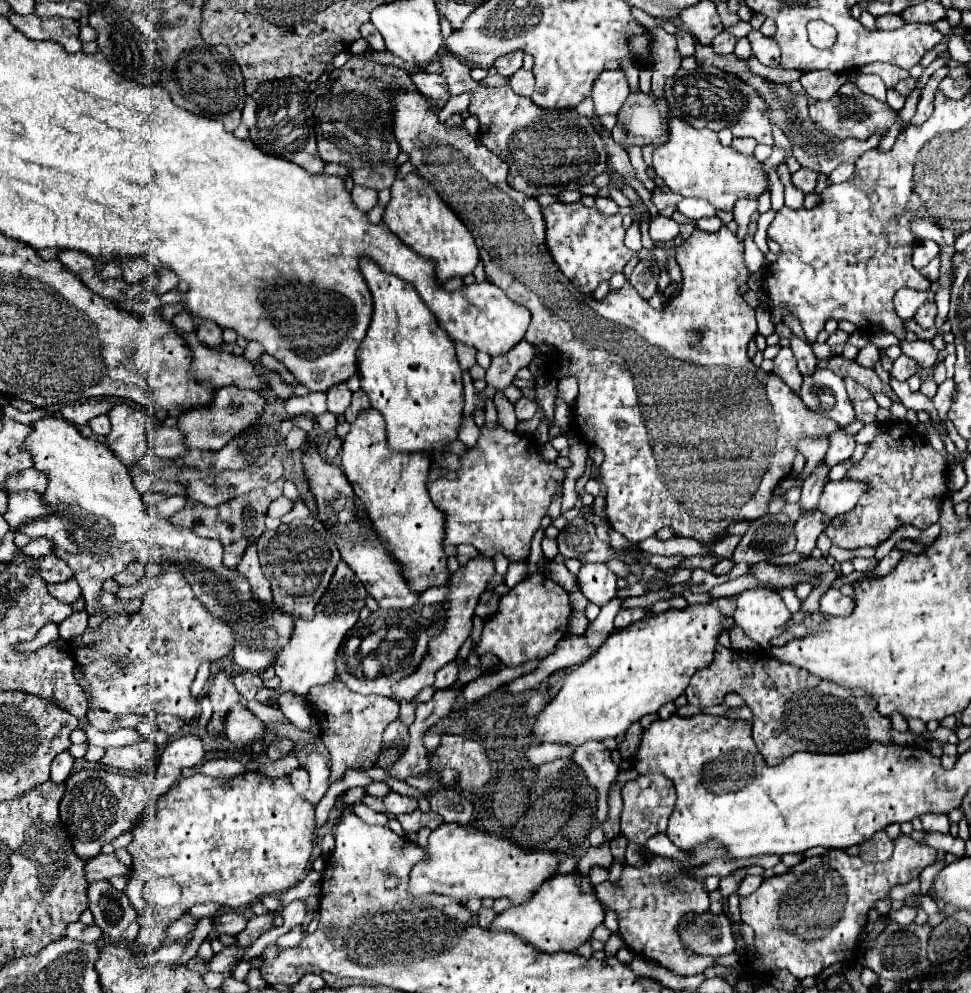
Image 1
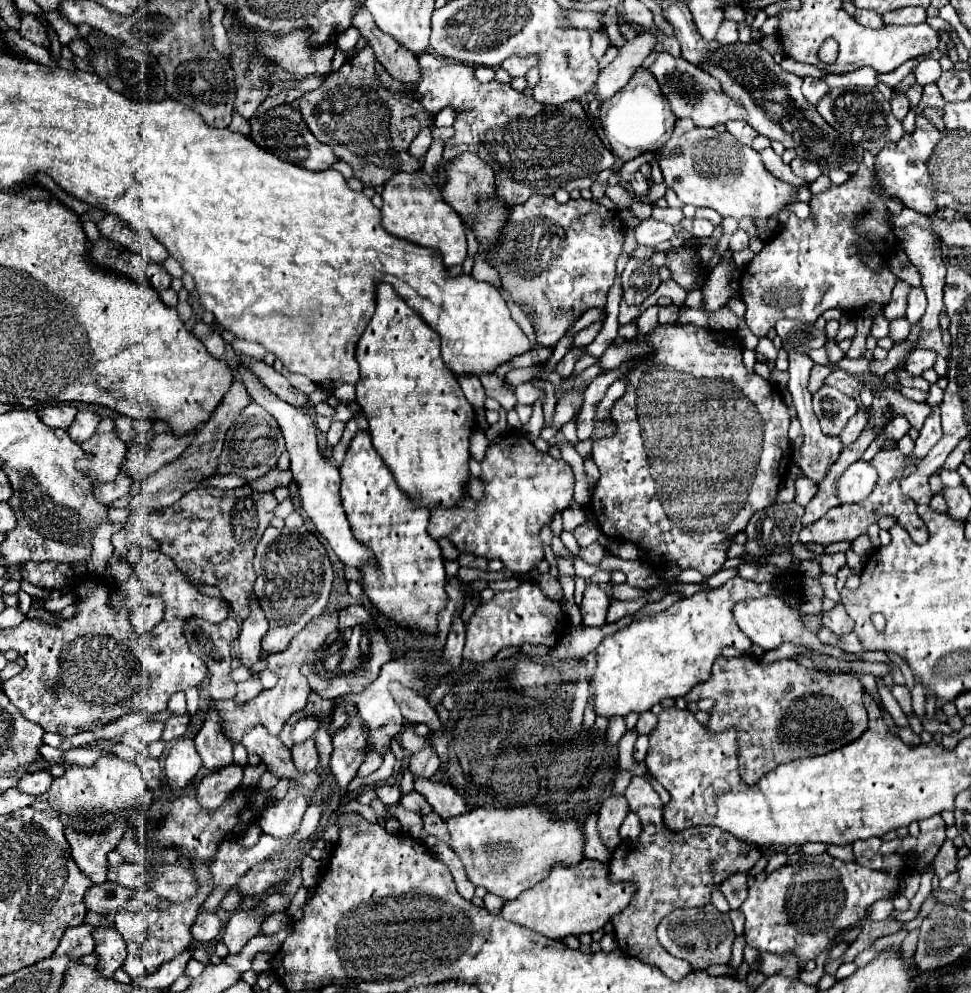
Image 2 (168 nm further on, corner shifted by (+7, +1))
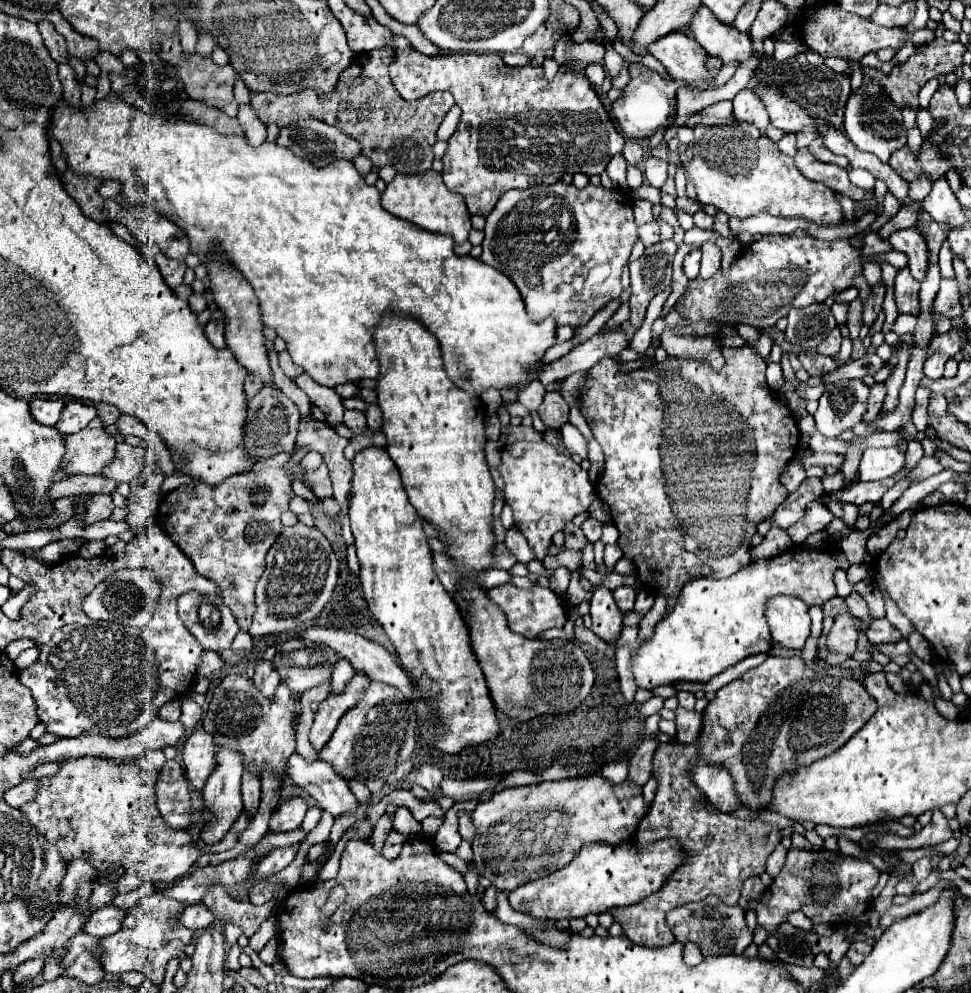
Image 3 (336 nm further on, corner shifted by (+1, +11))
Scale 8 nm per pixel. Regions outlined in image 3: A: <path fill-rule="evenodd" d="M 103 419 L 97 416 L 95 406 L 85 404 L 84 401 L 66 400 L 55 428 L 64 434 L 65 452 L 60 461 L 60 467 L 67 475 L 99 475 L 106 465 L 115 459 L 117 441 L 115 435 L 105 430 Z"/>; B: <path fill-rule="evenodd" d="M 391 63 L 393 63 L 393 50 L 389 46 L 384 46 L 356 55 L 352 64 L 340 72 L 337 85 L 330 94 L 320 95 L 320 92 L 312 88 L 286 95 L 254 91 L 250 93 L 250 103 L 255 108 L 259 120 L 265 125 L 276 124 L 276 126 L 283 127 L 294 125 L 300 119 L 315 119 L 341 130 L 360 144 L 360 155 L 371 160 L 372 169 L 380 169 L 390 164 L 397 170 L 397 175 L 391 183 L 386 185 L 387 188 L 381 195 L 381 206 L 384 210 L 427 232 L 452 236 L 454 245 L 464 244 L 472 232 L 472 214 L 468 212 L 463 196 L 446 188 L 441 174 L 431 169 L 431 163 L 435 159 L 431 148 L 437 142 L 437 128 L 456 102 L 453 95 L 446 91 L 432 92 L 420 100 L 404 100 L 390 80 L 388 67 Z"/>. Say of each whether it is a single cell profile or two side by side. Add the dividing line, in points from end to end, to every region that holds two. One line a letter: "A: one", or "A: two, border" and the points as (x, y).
A: two, border (96, 416), (79, 431), (64, 435)
B: two, border (430, 169), (409, 174), (397, 173)

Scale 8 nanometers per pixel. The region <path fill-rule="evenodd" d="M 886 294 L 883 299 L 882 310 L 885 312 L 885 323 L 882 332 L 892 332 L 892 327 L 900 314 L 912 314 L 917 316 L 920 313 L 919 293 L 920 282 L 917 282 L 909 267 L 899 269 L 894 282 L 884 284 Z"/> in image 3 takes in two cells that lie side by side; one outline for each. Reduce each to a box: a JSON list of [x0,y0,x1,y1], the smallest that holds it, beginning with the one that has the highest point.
[[894,267,920,317],[882,282,899,332]]

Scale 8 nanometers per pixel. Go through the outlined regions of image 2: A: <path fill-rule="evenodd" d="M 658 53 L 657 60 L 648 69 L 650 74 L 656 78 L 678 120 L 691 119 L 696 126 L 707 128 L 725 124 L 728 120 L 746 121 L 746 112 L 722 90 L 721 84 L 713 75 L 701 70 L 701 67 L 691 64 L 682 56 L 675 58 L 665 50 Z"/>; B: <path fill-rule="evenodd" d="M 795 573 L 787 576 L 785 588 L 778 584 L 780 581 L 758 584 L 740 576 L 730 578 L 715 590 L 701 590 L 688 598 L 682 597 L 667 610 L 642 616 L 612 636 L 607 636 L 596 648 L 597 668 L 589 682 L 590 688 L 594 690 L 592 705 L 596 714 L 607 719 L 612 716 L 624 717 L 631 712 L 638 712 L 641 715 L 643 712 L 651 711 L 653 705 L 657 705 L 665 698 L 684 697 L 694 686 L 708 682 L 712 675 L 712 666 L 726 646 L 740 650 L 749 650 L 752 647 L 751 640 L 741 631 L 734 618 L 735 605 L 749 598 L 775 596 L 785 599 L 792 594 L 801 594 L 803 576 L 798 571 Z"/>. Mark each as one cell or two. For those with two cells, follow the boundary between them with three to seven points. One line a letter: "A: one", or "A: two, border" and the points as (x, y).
A: one
B: one

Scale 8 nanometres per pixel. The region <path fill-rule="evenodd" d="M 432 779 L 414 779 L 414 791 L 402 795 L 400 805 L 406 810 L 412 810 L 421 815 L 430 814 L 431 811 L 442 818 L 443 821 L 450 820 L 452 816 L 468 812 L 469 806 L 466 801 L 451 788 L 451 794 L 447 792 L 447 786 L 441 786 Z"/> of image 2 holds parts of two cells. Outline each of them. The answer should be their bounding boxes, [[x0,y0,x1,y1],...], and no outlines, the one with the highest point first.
[[414,779,469,821],[400,791,432,815]]

